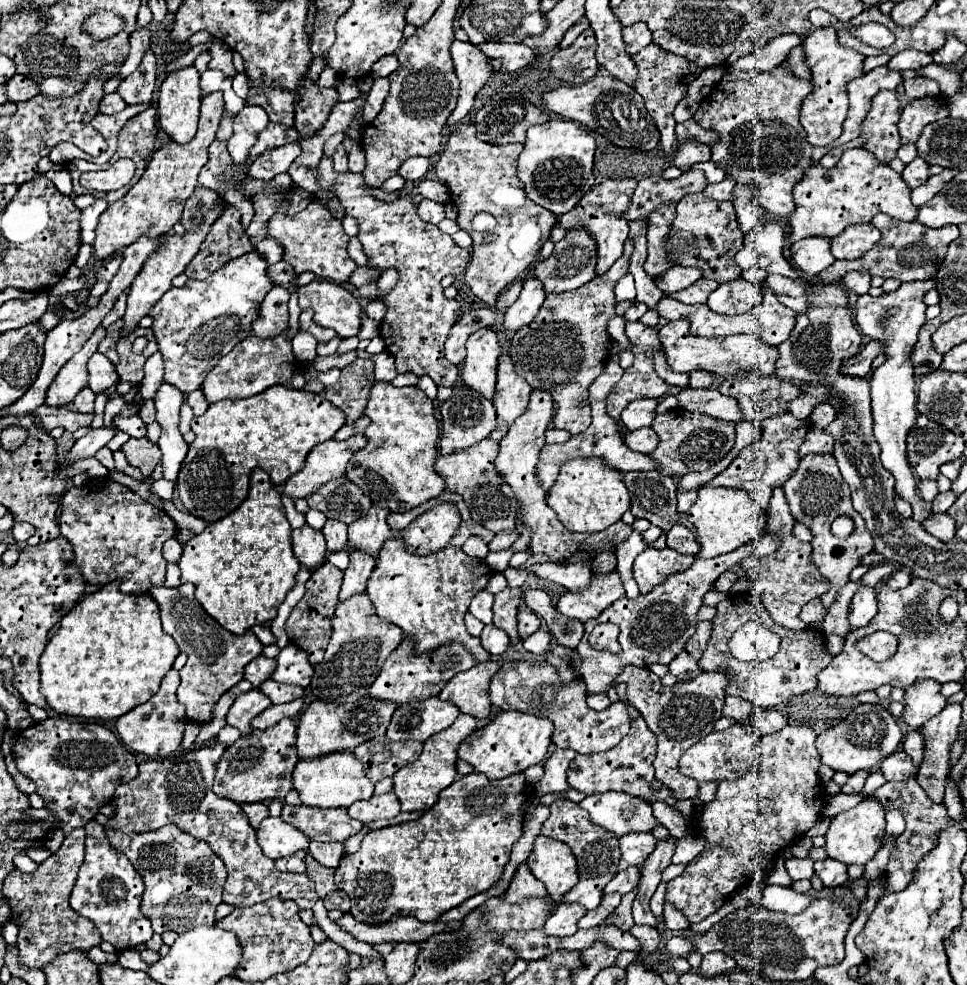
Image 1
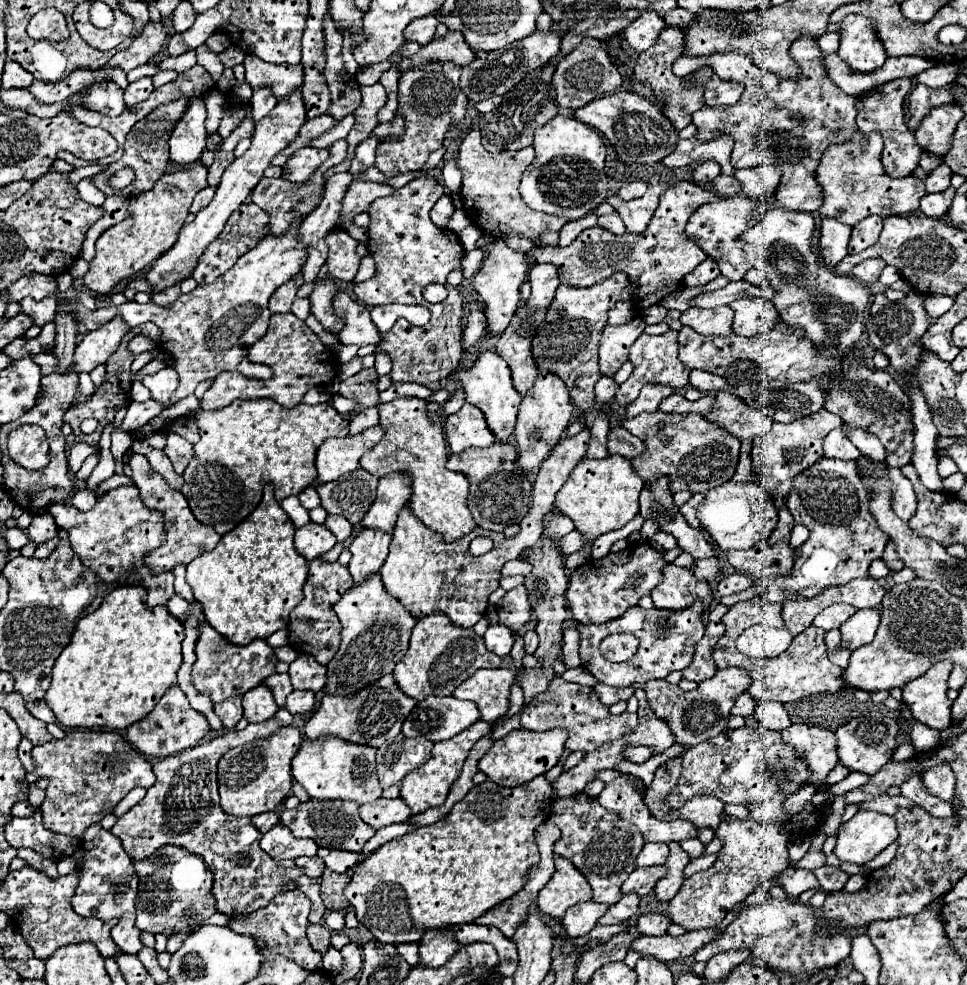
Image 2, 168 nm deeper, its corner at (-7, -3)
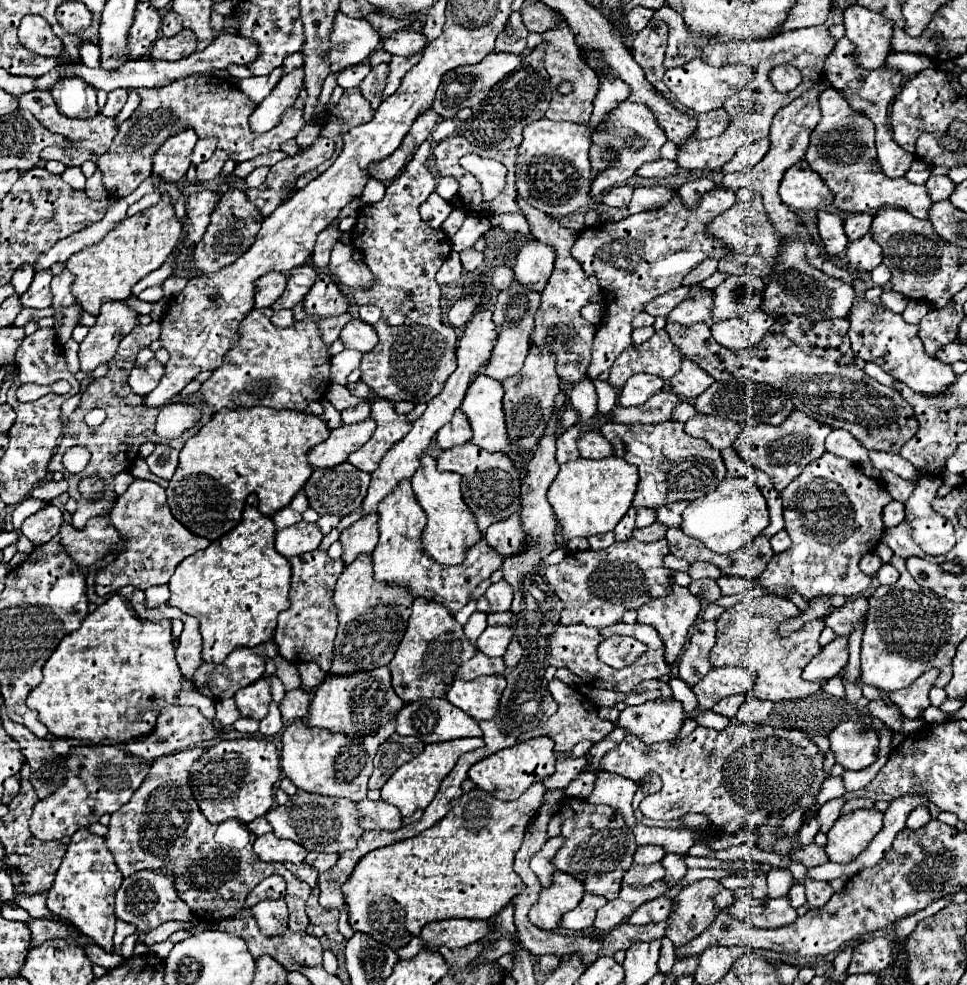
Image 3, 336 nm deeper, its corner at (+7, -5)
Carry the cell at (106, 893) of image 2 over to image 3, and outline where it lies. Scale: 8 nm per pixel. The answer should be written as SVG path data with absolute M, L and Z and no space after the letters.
M80 828L66 848L64 860L56 872L56 880L48 894L48 910L72 922L82 934L90 936L106 952L114 952L114 894L122 884L122 874L118 872L104 838L92 834L88 828Z

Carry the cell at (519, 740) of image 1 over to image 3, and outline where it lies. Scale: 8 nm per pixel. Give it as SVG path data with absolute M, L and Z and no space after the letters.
M536 736L530 738L526 742L518 742L510 748L504 748L480 762L476 762L468 776L470 780L486 790L488 794L492 794L498 800L514 800L520 794L524 794L528 790L530 784L534 782L542 782L546 776L550 776L554 772L554 764L556 764L556 756L554 756L554 746L552 740L546 736Z

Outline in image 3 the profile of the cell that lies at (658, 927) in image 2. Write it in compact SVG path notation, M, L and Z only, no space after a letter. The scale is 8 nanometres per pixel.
M658 896L646 904L642 904L630 918L628 922L634 924L634 926L646 926L646 924L652 924L652 922L662 922L668 918L672 910L672 898L668 896Z

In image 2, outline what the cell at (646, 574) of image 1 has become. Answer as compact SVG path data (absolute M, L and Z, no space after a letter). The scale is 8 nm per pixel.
M668 564L664 570L664 582L654 588L652 600L656 608L662 610L684 610L696 600L704 604L704 610L712 602L712 590L706 582L698 582L692 570Z

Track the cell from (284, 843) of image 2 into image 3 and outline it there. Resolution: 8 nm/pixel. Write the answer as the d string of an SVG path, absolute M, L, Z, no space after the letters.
M272 832L256 838L254 852L264 862L294 862L294 864L302 864L308 854L306 848L290 840L278 840Z

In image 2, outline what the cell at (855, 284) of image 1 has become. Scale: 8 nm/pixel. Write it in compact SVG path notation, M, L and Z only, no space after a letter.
M870 258L870 260L864 260L864 262L860 262L858 266L854 266L852 274L854 274L858 280L862 280L864 284L874 284L874 282L878 282L884 266L886 266L884 260Z

